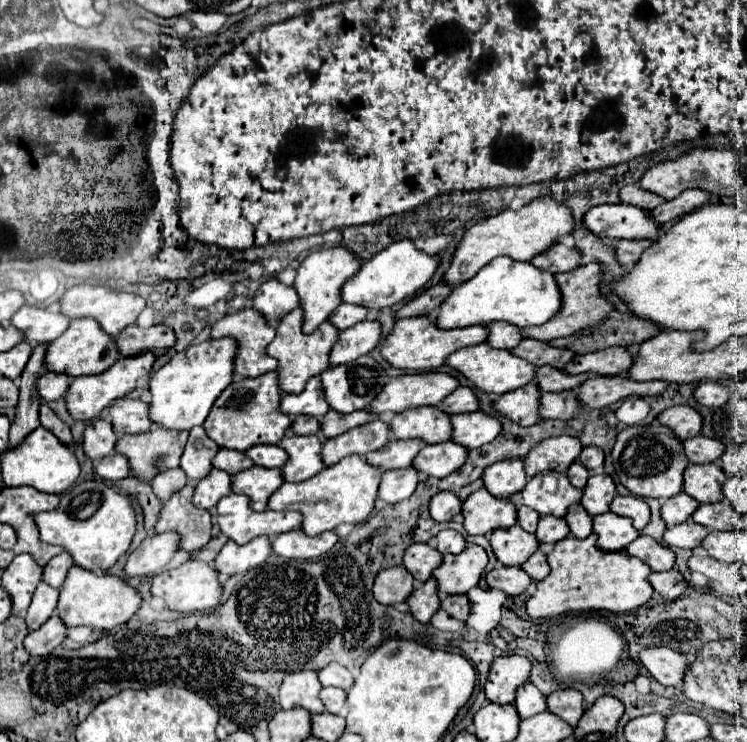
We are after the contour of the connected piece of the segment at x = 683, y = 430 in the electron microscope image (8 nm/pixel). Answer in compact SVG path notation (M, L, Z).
M673 406L659 414L657 418L663 426L669 426L681 440L693 438L701 432L701 414L691 406Z

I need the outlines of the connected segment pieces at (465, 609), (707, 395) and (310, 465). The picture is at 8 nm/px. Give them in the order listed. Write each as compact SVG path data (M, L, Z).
M465 594L445 596L443 602L441 602L441 608L443 608L449 616L453 616L453 618L457 618L457 620L461 620L461 622L467 620L469 610L471 610L471 608L469 608L469 600L467 600Z
M701 382L695 390L695 400L707 408L721 408L731 400L731 392L717 382Z
M287 434L277 444L289 456L287 464L281 468L285 482L303 482L325 466L321 460L321 442L317 436L295 436Z

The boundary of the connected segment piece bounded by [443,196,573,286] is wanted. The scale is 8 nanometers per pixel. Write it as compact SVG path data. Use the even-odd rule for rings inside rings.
M549 196L537 198L519 210L507 208L497 216L485 218L483 222L477 222L471 228L467 228L467 232L455 246L455 254L449 270L443 276L443 282L449 286L457 286L469 280L471 276L475 276L485 264L489 264L497 256L511 256L513 260L529 262L531 256L545 252L555 242L557 236L569 234L569 232L573 232L571 210L565 208L563 204L557 204Z

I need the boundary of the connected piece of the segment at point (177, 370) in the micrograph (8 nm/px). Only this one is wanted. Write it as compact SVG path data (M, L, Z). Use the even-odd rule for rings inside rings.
M219 338L219 340L205 340L205 342L199 342L199 344L193 344L185 354L175 354L161 370L157 370L155 374L153 374L153 378L151 378L151 396L153 396L153 400L149 402L149 418L151 418L151 422L153 424L157 424L157 426L163 426L163 428L167 428L167 430L191 430L193 426L201 426L203 422L205 422L205 418L207 418L207 414L209 414L209 410L211 410L211 406L213 406L213 402L215 402L215 398L231 384L231 378L233 378L233 360L235 360L235 340L231 340L231 338Z

